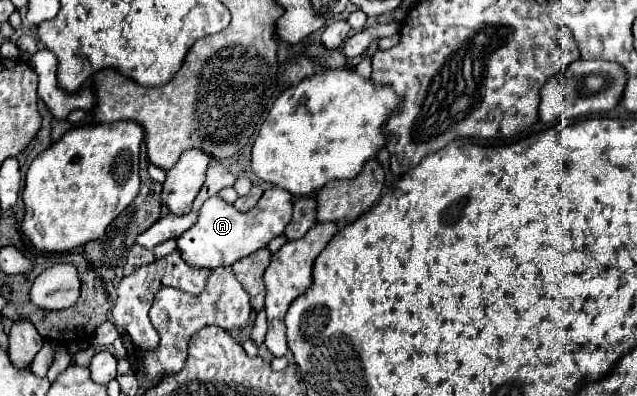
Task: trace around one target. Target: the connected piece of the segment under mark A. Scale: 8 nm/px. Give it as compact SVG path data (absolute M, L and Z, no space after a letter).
M283 188L265 190L263 198L247 212L239 212L235 206L227 204L219 196L207 200L199 210L199 220L193 228L183 232L177 240L177 250L183 260L195 268L219 268L223 264L233 264L261 248L275 236L281 236L285 226L291 222L293 196Z

